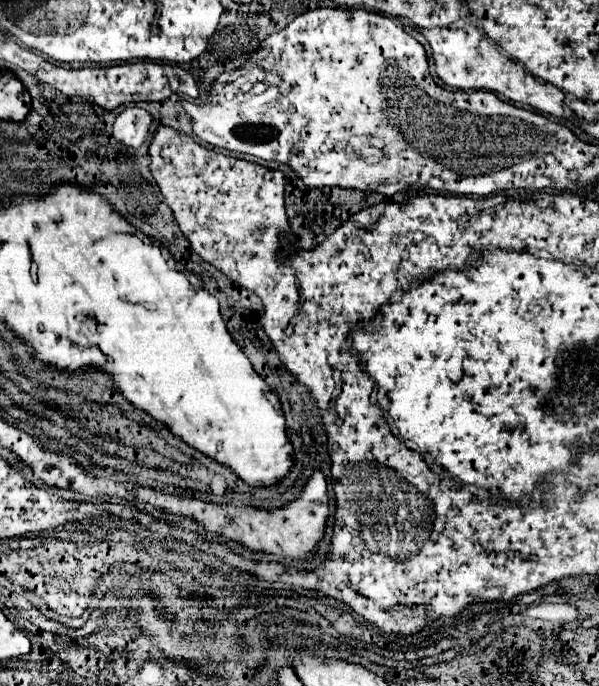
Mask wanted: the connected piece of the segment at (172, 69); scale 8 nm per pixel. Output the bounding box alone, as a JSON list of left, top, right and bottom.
[41,58,199,110]

